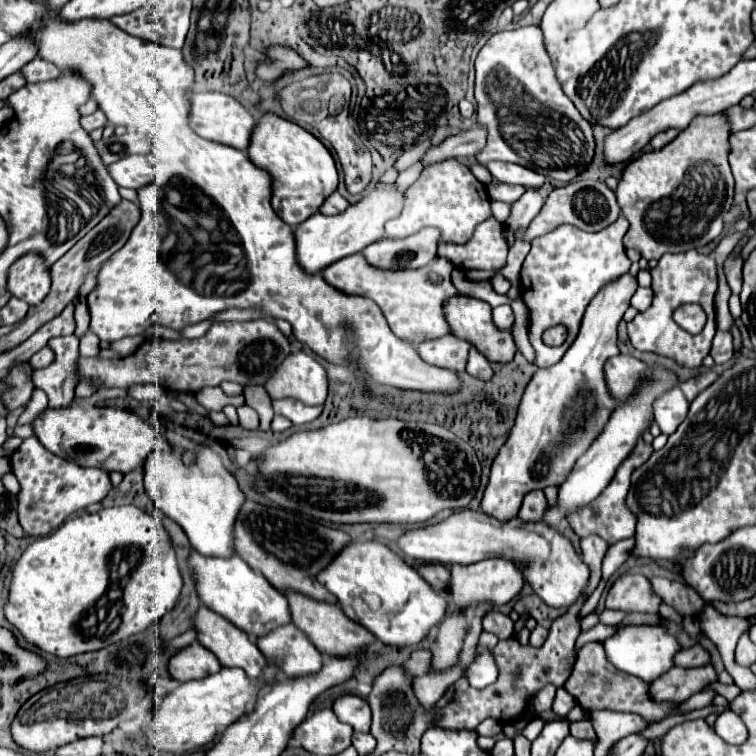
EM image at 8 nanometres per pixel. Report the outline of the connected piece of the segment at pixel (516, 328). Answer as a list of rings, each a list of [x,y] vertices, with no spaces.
[[[521,300],[513,302],[511,304],[513,312],[515,312],[515,322],[513,322],[513,328],[511,328],[511,334],[513,334],[513,342],[517,344],[517,350],[531,362],[535,352],[529,344],[529,338],[527,338],[527,322],[525,322],[525,304]]]

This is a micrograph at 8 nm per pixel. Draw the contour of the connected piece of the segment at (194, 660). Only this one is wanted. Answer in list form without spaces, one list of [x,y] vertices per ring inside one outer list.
[[[191,642],[189,646],[181,648],[167,666],[171,678],[179,682],[189,682],[189,680],[201,680],[209,674],[215,674],[221,670],[219,660],[215,654],[211,654],[205,646],[199,642]]]

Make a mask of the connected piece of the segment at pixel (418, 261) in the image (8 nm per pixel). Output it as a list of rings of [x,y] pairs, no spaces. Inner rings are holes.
[[[425,228],[401,240],[391,240],[391,238],[377,240],[369,244],[361,254],[369,260],[369,264],[379,268],[393,268],[393,270],[423,268],[437,258],[439,240],[441,232]]]

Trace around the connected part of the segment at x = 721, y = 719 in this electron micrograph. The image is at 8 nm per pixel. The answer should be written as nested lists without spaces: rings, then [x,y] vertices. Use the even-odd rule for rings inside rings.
[[[725,710],[717,716],[717,722],[713,726],[719,738],[723,738],[727,744],[743,744],[747,740],[747,728],[741,722],[741,718],[733,710]]]

